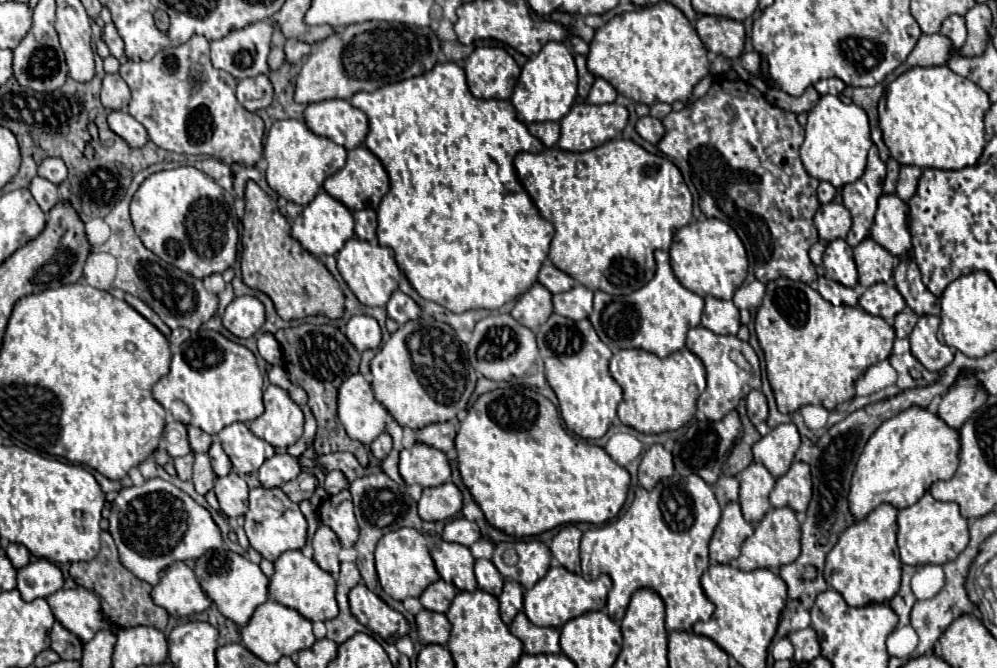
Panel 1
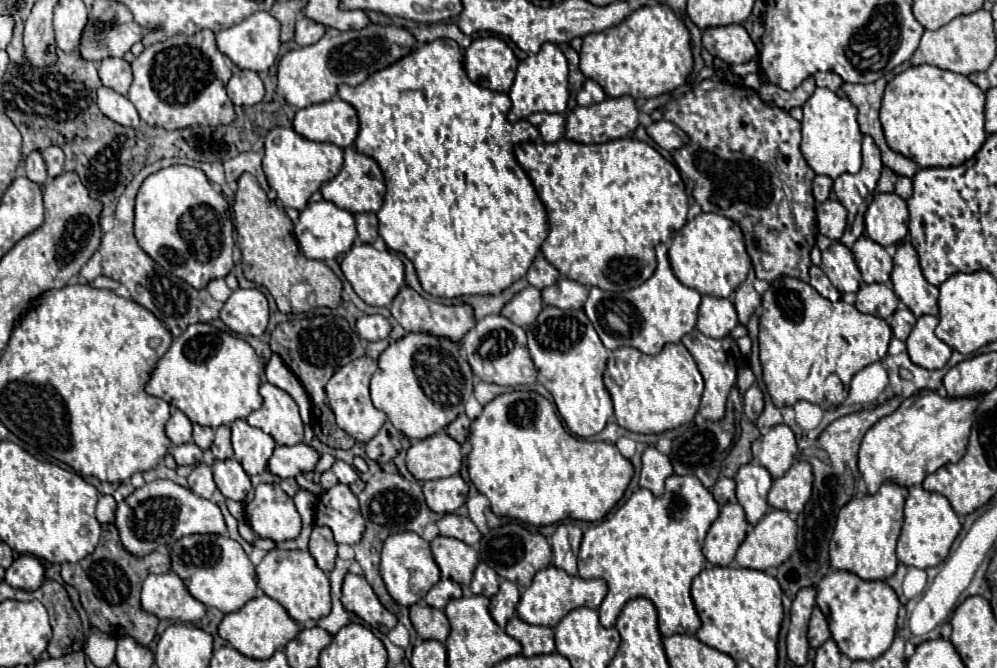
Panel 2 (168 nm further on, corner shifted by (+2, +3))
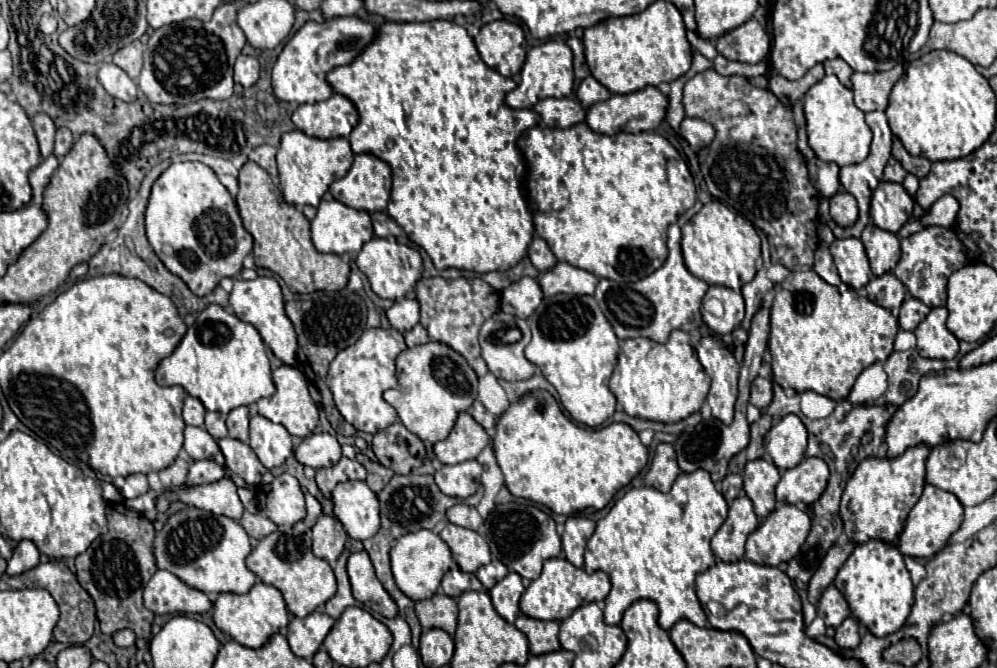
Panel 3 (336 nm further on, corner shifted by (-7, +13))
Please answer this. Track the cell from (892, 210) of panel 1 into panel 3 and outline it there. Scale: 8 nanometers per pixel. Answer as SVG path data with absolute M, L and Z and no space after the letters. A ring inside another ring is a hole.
M881 182L871 198L869 216L881 230L899 232L913 212L913 198L901 184Z

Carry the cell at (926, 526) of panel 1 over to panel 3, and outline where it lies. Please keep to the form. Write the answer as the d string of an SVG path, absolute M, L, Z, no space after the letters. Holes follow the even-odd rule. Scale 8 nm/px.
M925 484L925 490L919 498L919 502L911 508L907 520L905 520L905 526L897 538L897 546L899 550L905 554L905 556L915 556L915 558L931 558L937 554L937 550L943 548L943 544L949 540L949 536L961 526L963 522L963 506L961 502L937 488L937 486L931 486L931 484Z

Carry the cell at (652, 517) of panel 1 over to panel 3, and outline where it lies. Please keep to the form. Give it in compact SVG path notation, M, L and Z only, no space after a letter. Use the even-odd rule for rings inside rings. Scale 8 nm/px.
M695 470L693 474L679 474L673 482L673 488L663 494L655 488L641 486L625 492L597 522L595 534L587 542L585 550L585 570L595 572L603 570L611 580L611 592L605 598L605 622L619 624L623 612L641 598L653 600L659 608L659 626L669 630L677 620L691 620L697 626L707 626L707 616L695 594L695 576L715 564L715 556L711 552L711 538L725 522L728 515L728 504L717 492L709 472Z

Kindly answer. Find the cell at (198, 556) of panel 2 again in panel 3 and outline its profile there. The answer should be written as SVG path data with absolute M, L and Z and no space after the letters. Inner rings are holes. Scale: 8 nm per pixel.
M185 506L181 512L169 516L161 530L155 532L153 556L159 570L175 574L187 586L209 592L245 594L257 582L257 576L247 570L245 558L251 550L251 540L243 526L227 516L215 516L195 506Z

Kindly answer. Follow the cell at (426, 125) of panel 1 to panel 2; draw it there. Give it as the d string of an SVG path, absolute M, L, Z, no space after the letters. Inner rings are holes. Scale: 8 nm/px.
M434 40L430 44L418 46L412 56L406 56L404 60L398 60L392 64L392 68L384 68L384 72L376 72L368 76L368 80L360 86L348 86L342 84L338 88L338 96L352 104L358 112L360 118L360 132L354 142L356 150L372 156L378 166L384 172L386 178L386 196L382 202L382 208L378 210L378 234L386 242L386 246L394 252L404 254L416 268L416 276L424 288L424 292L436 296L436 298L460 298L460 296L492 296L492 294L502 294L508 286L512 286L516 280L524 278L530 264L534 262L536 254L540 252L542 242L546 240L550 226L548 226L548 214L540 198L536 196L536 190L532 188L532 182L528 180L526 172L520 168L514 156L514 144L518 142L536 142L540 138L540 132L526 120L520 122L508 122L508 112L512 108L512 102L508 94L502 92L492 92L488 88L482 88L474 82L468 80L466 70L464 70L464 58L460 52L460 46L454 40Z

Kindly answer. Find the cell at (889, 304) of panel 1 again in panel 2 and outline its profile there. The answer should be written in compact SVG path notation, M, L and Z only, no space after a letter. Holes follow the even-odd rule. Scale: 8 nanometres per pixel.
M862 284L858 290L856 308L864 314L880 316L886 322L890 322L898 302L898 296L888 284Z

